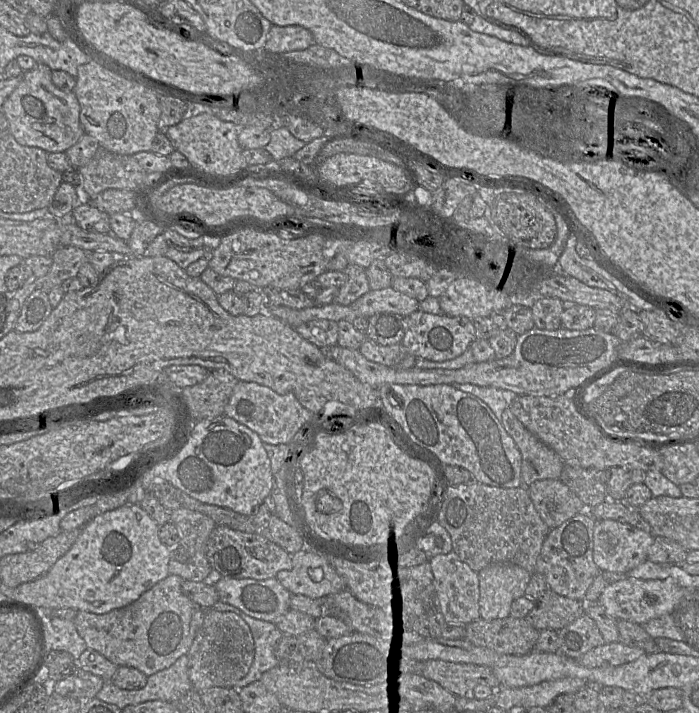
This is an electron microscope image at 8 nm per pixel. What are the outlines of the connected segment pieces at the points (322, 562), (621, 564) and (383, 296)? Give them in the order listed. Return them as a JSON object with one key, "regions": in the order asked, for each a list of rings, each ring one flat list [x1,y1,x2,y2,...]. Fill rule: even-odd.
{"regions":[[[303,548,292,555,291,570,281,570,276,578,292,595,321,598,346,589,328,557]],[[615,520,596,521,593,561,599,572,626,575,647,560,647,552,653,541,652,534,630,524]],[[392,287,380,290,370,290,351,305,356,317,370,318,376,313,394,313,408,316,418,311,420,302]]]}

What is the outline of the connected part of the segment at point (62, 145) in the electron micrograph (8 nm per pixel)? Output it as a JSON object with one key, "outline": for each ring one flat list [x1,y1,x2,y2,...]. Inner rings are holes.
{"outline":[[37,64,34,69,24,71,21,83,5,100,1,110,8,120,8,131,20,145,37,147,48,154,65,153,81,139,85,132,80,123,80,105,75,94,73,92,64,92,55,87,51,81,51,74,52,70,44,64]]}

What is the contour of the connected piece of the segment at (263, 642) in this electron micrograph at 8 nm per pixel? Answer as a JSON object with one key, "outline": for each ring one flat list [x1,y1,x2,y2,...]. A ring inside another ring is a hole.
{"outline":[[222,601,216,602,213,608,219,611,229,611,239,615,250,627,254,638,254,661,249,672,236,683,235,688,243,688,253,682,259,681,266,671,279,664,275,656,275,646,282,638,283,633,278,629,276,624,255,619,235,606]]}

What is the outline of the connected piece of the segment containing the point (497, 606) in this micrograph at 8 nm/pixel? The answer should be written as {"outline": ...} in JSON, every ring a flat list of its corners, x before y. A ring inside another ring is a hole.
{"outline":[[493,563,478,572,479,613,483,620,505,619,510,617,512,603,523,597,531,579,525,569,511,563]]}

